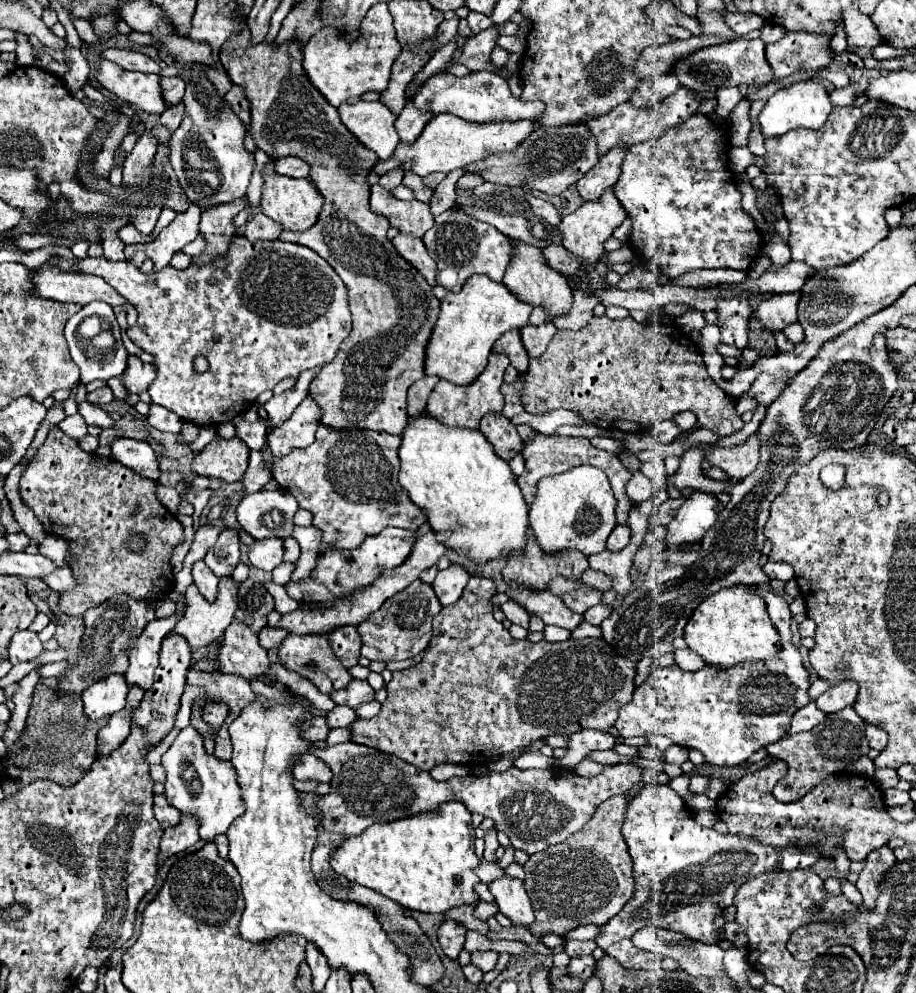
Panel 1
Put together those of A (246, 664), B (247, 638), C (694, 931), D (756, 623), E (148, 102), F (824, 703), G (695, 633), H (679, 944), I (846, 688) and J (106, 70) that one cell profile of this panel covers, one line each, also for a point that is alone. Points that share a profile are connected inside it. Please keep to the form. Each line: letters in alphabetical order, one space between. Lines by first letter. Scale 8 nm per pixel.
A B
C
D G
E J
F I
H

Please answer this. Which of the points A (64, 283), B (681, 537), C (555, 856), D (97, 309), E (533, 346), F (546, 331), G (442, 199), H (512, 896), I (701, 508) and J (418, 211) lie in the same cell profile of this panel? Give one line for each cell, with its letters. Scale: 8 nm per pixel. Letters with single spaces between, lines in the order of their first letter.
A
B I
C
D
E F
G
H
J

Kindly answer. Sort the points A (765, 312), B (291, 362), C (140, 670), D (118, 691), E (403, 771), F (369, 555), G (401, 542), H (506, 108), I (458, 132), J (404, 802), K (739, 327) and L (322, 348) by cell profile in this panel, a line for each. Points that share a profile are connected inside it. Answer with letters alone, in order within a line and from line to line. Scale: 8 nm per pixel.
A
B L
C
D
E J
F G
H
I
K

